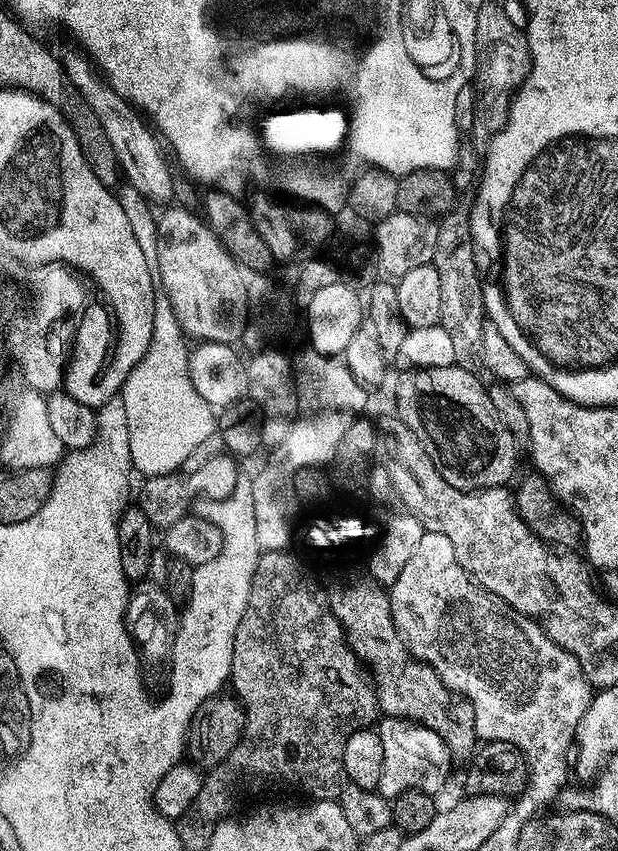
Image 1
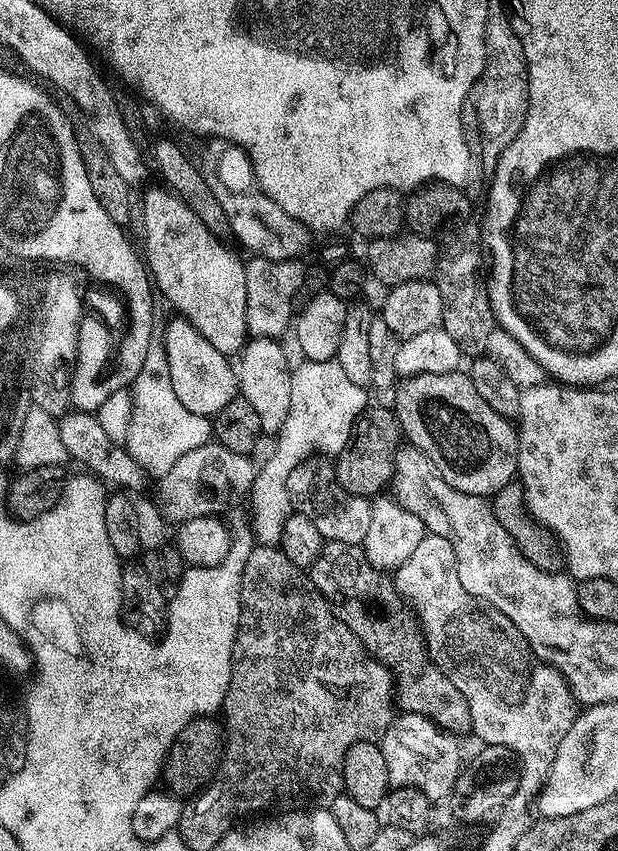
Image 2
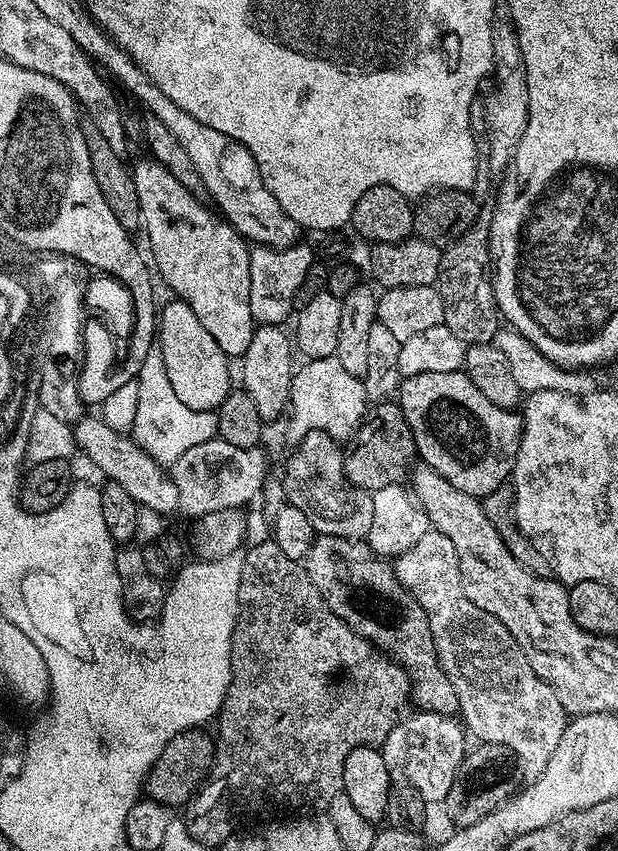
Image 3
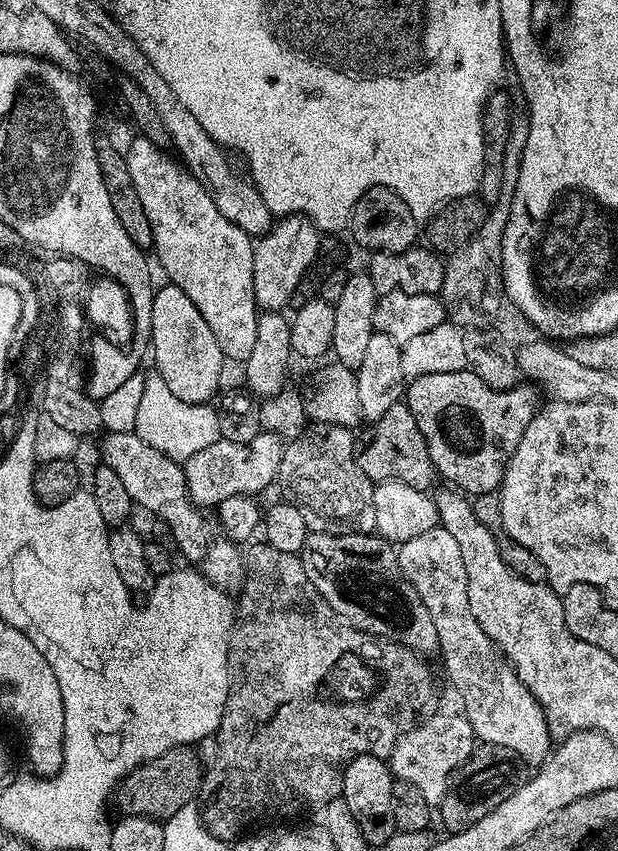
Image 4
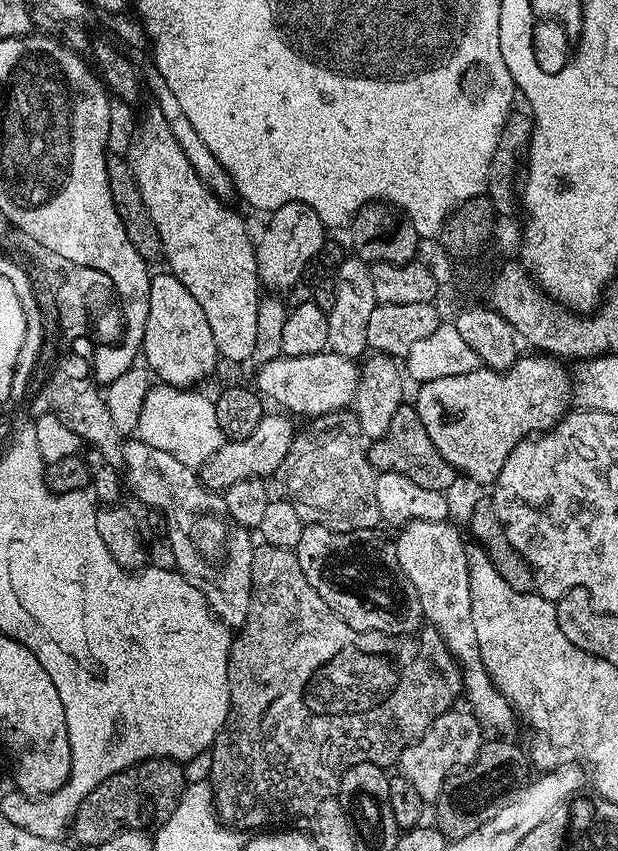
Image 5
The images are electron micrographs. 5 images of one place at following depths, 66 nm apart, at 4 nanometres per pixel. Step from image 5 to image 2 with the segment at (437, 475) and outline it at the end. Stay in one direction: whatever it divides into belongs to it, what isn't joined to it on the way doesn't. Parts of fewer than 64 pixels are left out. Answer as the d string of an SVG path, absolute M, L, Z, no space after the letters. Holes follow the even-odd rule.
M369 406L365 408L360 419L356 421L356 427L352 430L348 444L334 460L336 477L342 490L355 496L369 498L381 495L394 479L398 455L396 443L399 440L402 440L400 424L396 421L396 413L391 407L375 408L375 406Z

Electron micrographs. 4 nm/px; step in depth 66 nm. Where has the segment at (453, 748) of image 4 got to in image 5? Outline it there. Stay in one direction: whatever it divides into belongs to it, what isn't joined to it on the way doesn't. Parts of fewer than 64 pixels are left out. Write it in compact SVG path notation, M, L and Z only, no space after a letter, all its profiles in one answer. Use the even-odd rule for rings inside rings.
M449 710L441 714L437 720L400 756L398 761L399 775L404 776L414 785L414 790L422 794L425 802L434 802L440 796L445 782L453 772L464 768L480 753L482 743L482 725L479 718L470 710L456 712Z

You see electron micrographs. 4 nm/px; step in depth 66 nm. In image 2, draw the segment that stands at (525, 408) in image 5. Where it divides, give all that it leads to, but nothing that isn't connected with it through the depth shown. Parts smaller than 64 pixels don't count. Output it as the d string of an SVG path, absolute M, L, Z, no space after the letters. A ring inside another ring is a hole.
M463 371L406 376L396 388L394 411L401 433L411 447L422 450L438 466L438 474L462 490L491 498L502 486L513 483L520 438L513 421L507 420L474 386Z

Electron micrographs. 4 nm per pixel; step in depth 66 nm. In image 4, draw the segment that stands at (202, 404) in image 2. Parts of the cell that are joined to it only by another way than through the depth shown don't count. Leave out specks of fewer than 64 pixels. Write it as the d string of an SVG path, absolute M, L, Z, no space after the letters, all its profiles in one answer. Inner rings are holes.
M167 283L153 293L151 306L151 341L150 356L156 359L155 371L178 394L178 398L184 404L208 404L211 396L217 395L217 388L222 378L226 357L221 347L218 346L218 340L214 338L214 332L207 325L205 318L198 311L198 306L187 298L173 283Z

